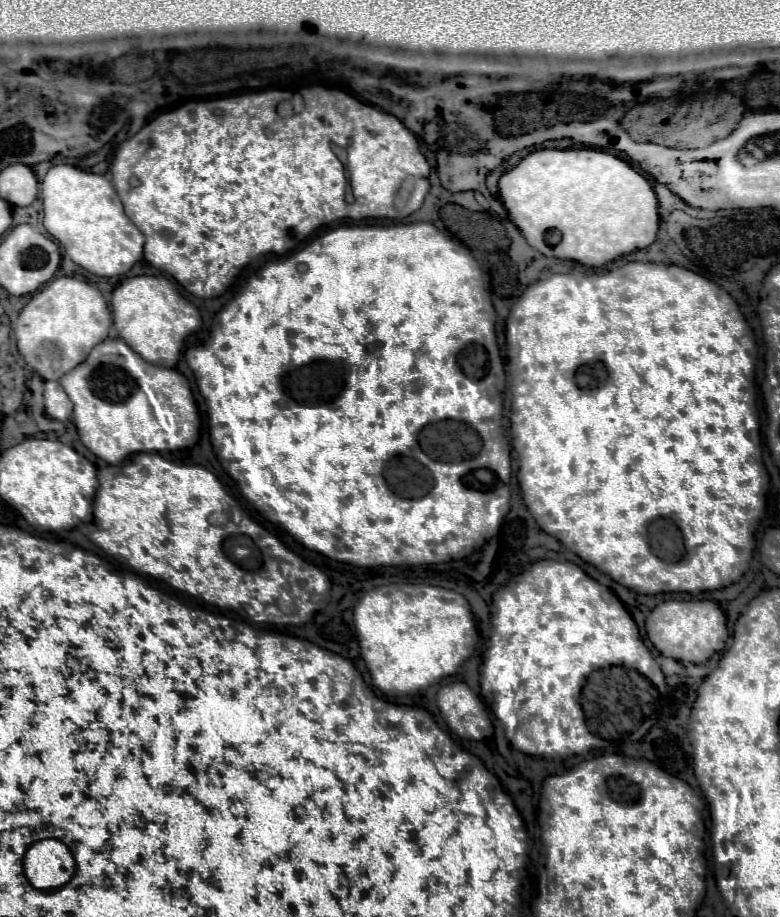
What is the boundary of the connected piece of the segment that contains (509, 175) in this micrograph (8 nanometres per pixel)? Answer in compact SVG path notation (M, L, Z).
M592 147L545 148L527 154L499 178L499 198L531 248L543 256L575 260L585 266L605 266L621 254L647 248L659 230L657 198L651 184L621 158Z

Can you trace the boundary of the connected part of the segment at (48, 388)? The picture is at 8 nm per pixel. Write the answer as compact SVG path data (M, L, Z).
M47 380L45 388L43 388L43 404L45 404L45 412L47 416L59 420L59 422L67 422L71 416L71 400L67 398L65 390L61 388L61 384L57 380Z

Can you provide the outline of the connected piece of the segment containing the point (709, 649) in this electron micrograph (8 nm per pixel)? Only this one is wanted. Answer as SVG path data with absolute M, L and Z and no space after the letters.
M667 600L657 604L651 614L647 616L647 636L653 642L653 646L679 662L695 662L703 664L707 662L715 652L725 648L727 642L727 618L721 610L721 606L713 600L689 600L689 602L677 602Z

